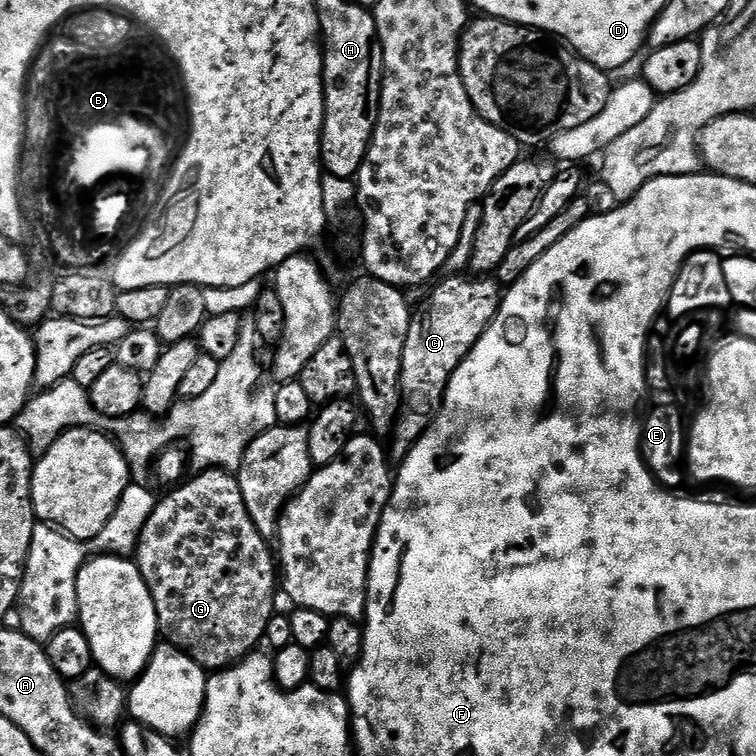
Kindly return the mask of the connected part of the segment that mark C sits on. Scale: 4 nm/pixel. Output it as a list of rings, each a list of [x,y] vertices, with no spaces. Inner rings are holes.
[[[484,274],[467,275],[437,279],[427,289],[428,297],[415,305],[406,346],[402,350],[400,409],[386,440],[386,451],[393,461],[403,462],[410,450],[414,450],[418,438],[426,434],[432,419],[444,405],[444,395],[454,370],[458,370],[466,354],[470,354],[478,338],[482,338],[500,307],[502,288],[495,279]]]

